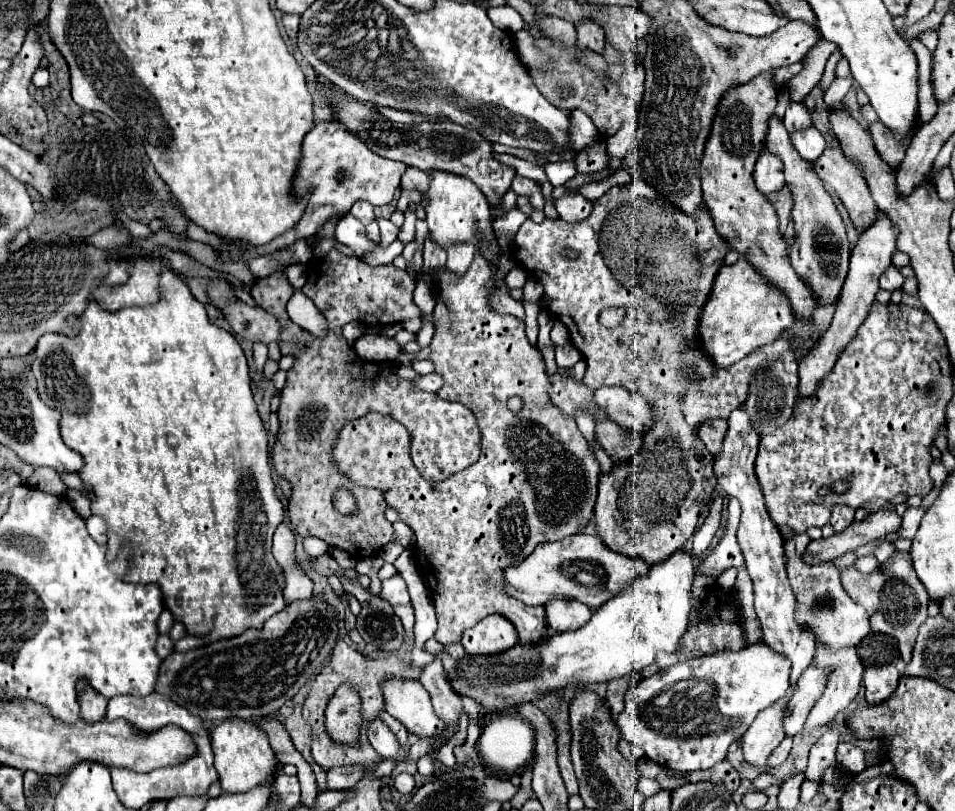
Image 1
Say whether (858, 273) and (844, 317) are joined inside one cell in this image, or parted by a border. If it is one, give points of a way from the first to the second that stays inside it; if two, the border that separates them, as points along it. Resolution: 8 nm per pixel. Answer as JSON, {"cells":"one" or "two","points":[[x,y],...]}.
{"cells":"one","points":[[855,295]]}

